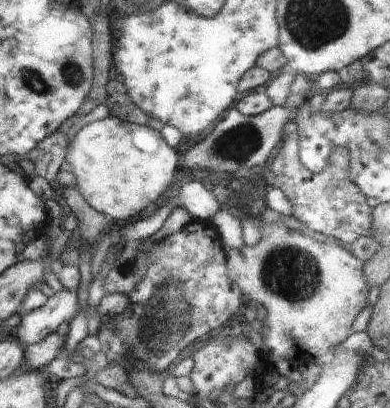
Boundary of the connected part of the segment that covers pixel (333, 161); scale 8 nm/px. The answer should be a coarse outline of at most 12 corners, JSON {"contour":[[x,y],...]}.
{"contour":[[298,137],[269,161],[308,232],[349,246],[371,236],[372,208],[347,148],[311,174]]}

